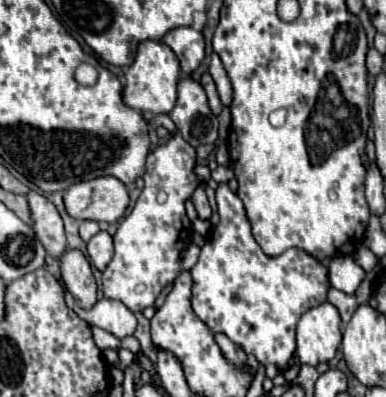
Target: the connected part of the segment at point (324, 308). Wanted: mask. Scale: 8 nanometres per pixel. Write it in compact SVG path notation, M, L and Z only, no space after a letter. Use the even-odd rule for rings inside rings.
M321 303L297 323L297 357L305 365L317 367L335 357L341 345L341 317L331 303Z

